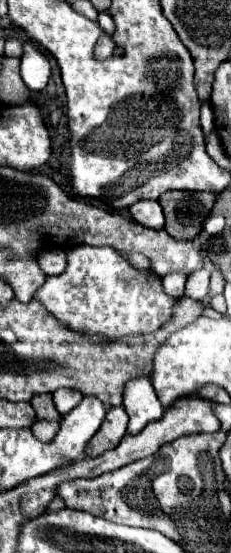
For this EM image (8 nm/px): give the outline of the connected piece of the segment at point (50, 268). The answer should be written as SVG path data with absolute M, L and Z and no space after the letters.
M45 250L39 254L37 262L47 276L59 276L67 266L65 252L61 252L61 250Z

